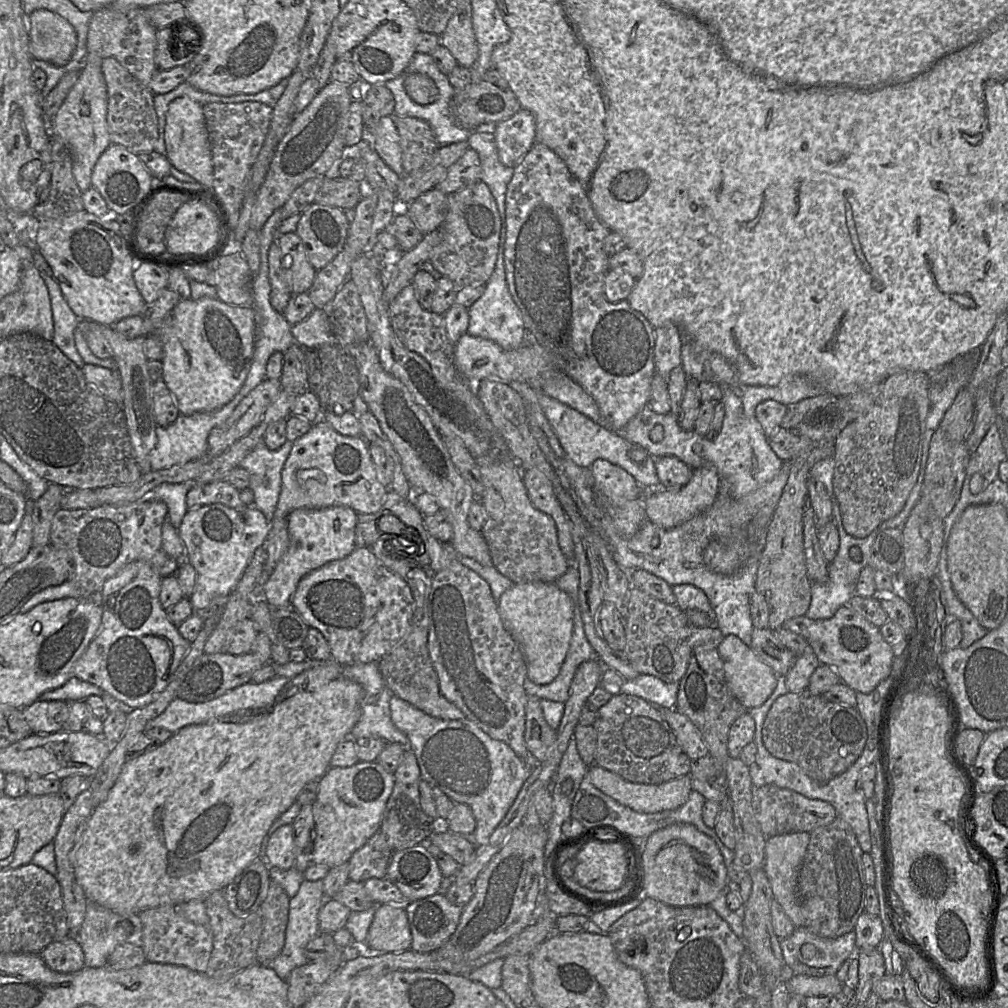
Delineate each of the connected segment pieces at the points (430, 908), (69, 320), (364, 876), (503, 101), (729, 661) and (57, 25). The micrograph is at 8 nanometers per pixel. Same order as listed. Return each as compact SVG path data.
M444 894L405 902L404 908L412 934L411 950L434 952L455 932L463 911L448 901Z
M42 271L43 279L50 298L54 334L53 344L80 369L86 364L75 346L74 332L80 320L69 307L57 281Z
M378 830L348 861L349 880L363 883L370 878L386 878L393 853L385 834Z
M491 68L483 74L478 82L469 83L463 89L455 90L449 103L449 109L457 126L475 131L481 124L498 123L510 118L521 109L521 105L501 73L497 69Z
M727 635L718 646L725 680L731 694L747 709L760 707L777 686L777 675L736 635Z
M38 9L26 18L30 53L34 59L56 66L66 65L76 48L77 34L62 16Z

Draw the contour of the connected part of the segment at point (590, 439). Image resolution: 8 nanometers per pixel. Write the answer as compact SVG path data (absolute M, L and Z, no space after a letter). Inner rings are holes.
M538 391L538 403L555 432L565 456L580 467L589 468L597 459L604 459L615 464L630 475L638 484L647 490L647 493L661 492L666 487L660 483L654 465L654 457L648 456L643 463L635 463L629 457L629 450L633 445L617 435L615 432L593 422L585 415L571 407L550 398L545 393Z

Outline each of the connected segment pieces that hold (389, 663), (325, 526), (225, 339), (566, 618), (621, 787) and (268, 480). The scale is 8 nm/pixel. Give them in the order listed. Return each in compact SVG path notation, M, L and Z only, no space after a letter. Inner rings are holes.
M380 538L368 546L369 550L391 571L398 574L410 587L413 596L413 616L407 634L377 663L381 675L394 696L408 702L426 714L442 720L461 720L464 713L441 693L437 673L428 651L428 596L434 571L414 559L400 560L386 554Z
M343 505L293 510L287 517L289 547L262 587L267 604L270 607L291 604L297 585L305 575L327 562L349 555L356 548L356 523L357 513Z
M203 297L197 300L193 300L191 298L187 300L180 300L160 324L152 324L148 319L144 318L143 315L138 315L121 319L115 325L113 325L113 329L128 339L134 339L139 336L157 336L162 341L162 378L176 400L179 413L185 416L190 416L197 412L212 412L220 409L225 404L230 402L243 386L252 364L255 343L254 309L252 307L232 306L222 302L218 298Z
M522 582L513 584L501 595L497 608L505 629L525 657L530 681L538 685L551 683L559 674L572 637L574 604L571 598L555 582Z
M598 765L588 767L587 775L598 790L613 798L621 805L640 813L657 813L664 810L677 809L686 803L692 791L690 775L662 784L631 783Z
M287 439L279 449L272 451L265 446L264 442L260 442L254 450L241 461L239 466L249 472L250 483L248 489L254 492L254 506L264 514L269 522L273 519L281 491L281 471L289 456L292 445L293 442Z

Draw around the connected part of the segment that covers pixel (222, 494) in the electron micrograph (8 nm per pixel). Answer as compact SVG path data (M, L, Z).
M225 480L208 484L193 483L186 497L188 509L220 503L237 511L248 506L240 499L240 490Z

